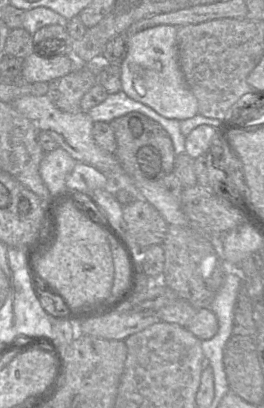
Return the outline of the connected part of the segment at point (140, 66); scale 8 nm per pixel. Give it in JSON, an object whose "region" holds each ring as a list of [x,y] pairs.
{"region":[[[158,25],[129,35],[128,52],[120,64],[122,90],[161,116],[179,121],[198,113],[198,100],[191,91],[179,63],[177,28]]]}

